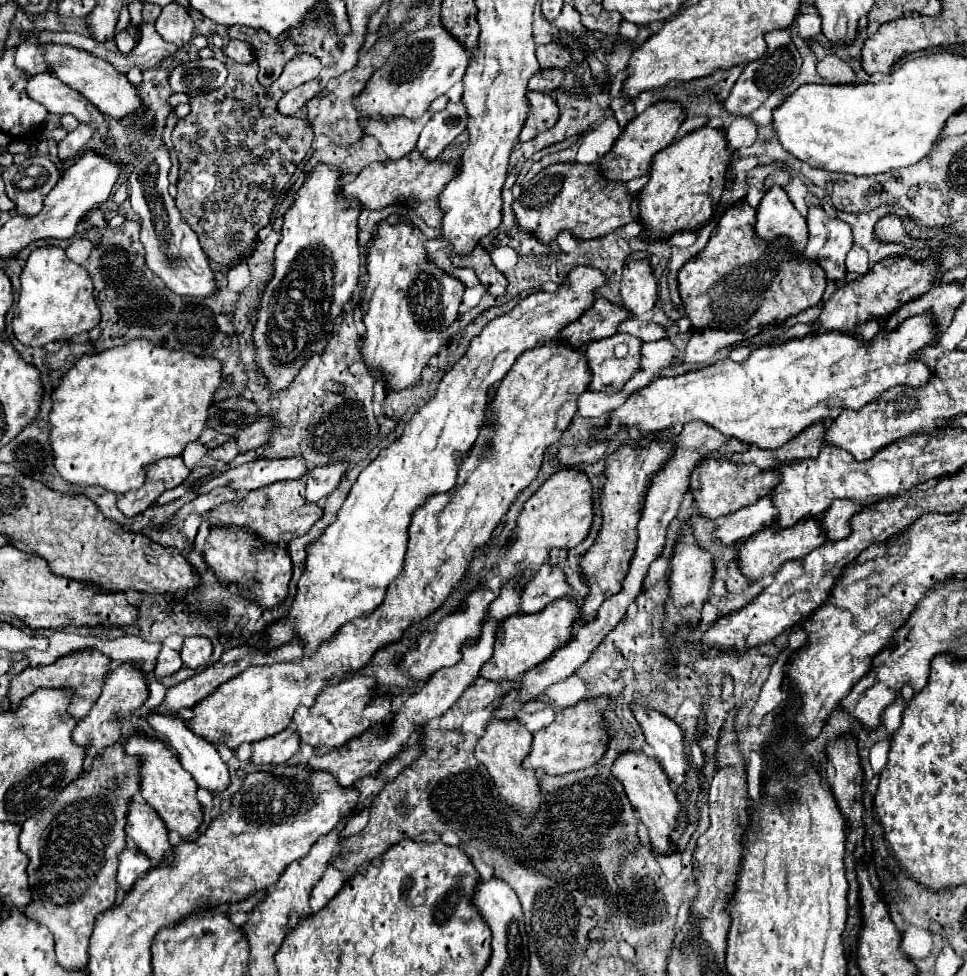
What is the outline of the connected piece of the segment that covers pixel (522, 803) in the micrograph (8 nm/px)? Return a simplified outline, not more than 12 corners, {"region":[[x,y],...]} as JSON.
{"region":[[492,719],[476,745],[498,793],[524,819],[542,803],[540,779],[522,767],[532,733]]}

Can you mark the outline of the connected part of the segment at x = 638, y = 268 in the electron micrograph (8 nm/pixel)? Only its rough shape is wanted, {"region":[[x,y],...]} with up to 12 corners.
{"region":[[648,259],[624,265],[620,297],[634,317],[654,307],[656,279]]}

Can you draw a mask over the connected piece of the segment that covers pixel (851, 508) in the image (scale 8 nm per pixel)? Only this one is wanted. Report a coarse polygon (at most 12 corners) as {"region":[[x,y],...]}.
{"region":[[836,499],[822,517],[830,541],[846,539],[850,517],[862,507]]}

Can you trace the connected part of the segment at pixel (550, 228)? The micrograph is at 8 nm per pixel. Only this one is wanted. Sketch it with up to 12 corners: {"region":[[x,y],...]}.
{"region":[[558,163],[522,185],[512,211],[550,245],[632,223],[624,183]]}

